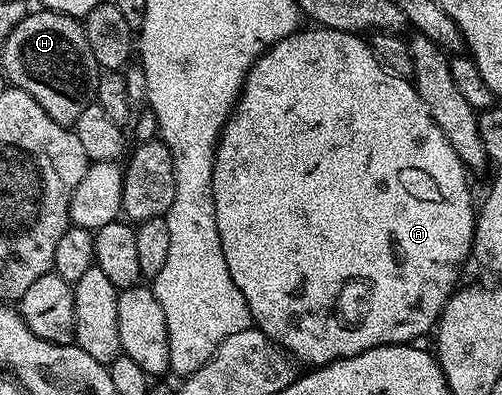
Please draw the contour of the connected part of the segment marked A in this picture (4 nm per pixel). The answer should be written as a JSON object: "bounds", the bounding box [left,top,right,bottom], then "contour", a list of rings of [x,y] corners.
{"bounds":[213,25,477,368],"contour":[[[318,25],[308,28],[308,31],[300,29],[277,41],[252,65],[243,82],[239,102],[232,109],[215,146],[213,205],[225,265],[229,265],[229,277],[233,277],[237,289],[241,289],[241,297],[245,297],[254,326],[265,332],[277,347],[283,348],[292,360],[300,364],[311,363],[307,365],[317,368],[374,347],[419,341],[430,327],[432,330],[457,290],[463,262],[472,254],[477,211],[474,206],[471,208],[468,168],[457,157],[453,145],[449,145],[445,133],[441,133],[441,125],[437,125],[429,109],[425,109],[425,101],[421,101],[414,82],[386,71],[371,52],[366,38],[350,31]]]}

